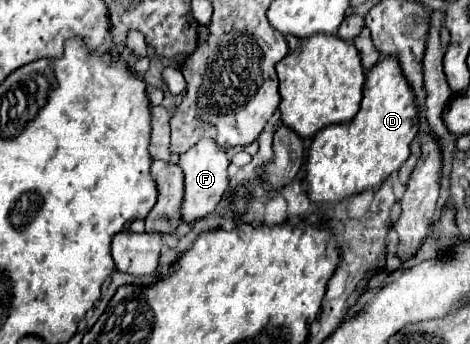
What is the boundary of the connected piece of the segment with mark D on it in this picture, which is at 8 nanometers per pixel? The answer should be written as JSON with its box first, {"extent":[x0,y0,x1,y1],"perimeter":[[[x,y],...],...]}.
{"extent":[307,56,419,202],"perimeter":[[[383,56],[367,72],[363,102],[357,116],[347,124],[325,126],[313,136],[307,158],[307,188],[315,202],[341,200],[381,184],[409,158],[409,144],[419,130],[415,92],[401,72],[397,56]]]}

